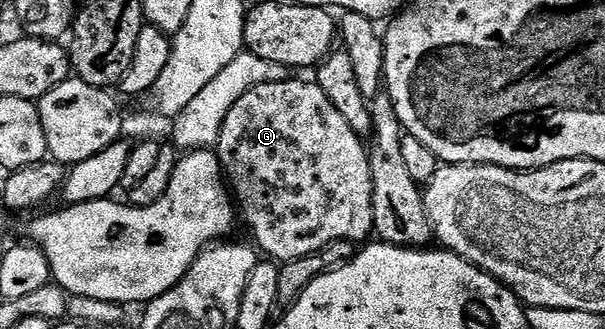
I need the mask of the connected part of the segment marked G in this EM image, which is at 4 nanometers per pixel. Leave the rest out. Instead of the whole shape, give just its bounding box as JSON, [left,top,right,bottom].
[217,79,375,263]

